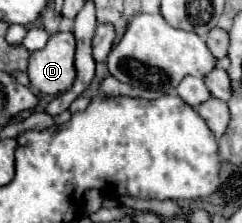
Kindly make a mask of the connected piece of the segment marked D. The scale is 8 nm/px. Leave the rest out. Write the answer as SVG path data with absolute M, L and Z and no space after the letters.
M70 31L50 35L46 47L30 55L30 83L46 95L66 93L76 81L74 51L76 43Z

